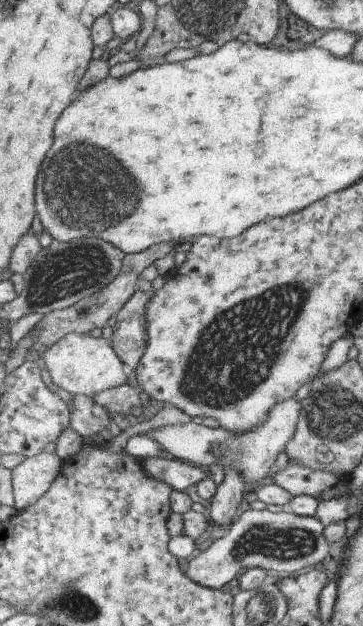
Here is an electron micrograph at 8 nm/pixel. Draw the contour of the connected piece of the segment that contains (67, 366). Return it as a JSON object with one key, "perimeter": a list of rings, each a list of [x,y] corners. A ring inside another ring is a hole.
{"perimeter":[[[90,334],[70,335],[54,347],[38,352],[37,357],[50,372],[53,382],[73,395],[93,397],[103,391],[117,389],[118,386],[126,385],[133,374],[111,340],[95,338]]]}

